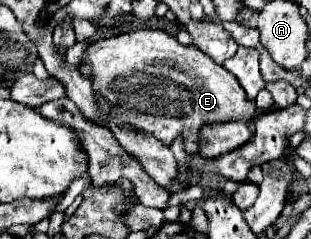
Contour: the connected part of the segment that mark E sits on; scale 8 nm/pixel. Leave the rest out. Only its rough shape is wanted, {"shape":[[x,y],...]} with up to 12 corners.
{"shape":[[158,29],[84,53],[110,121],[196,153],[204,123],[254,101],[194,45]]}

